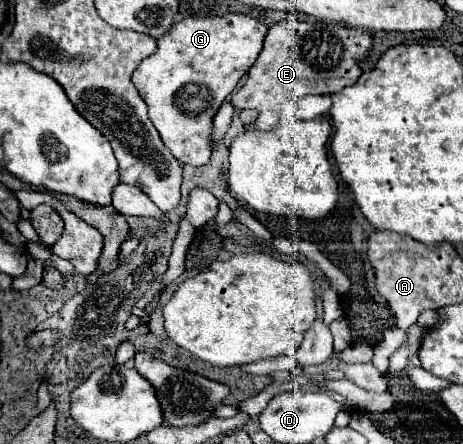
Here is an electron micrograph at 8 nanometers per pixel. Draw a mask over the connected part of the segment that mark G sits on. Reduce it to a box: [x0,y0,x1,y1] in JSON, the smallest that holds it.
[132,16,266,166]

